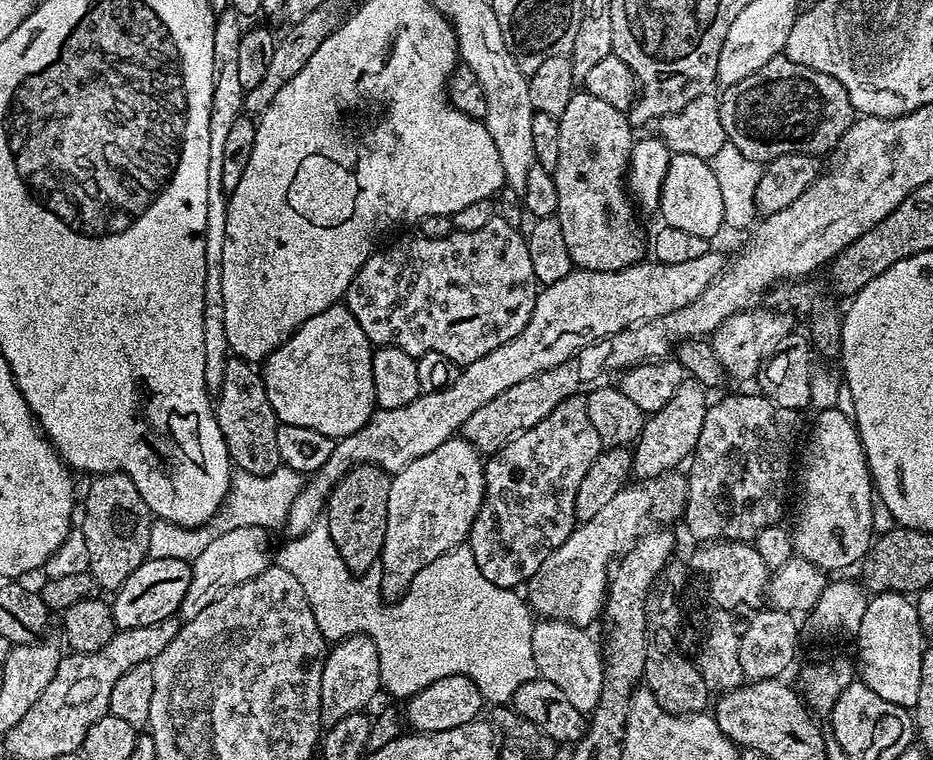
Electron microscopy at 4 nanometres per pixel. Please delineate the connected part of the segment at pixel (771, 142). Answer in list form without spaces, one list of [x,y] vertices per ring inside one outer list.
[[[783,54],[723,91],[724,96],[719,97],[722,130],[726,130],[728,143],[738,146],[751,160],[767,162],[795,152],[815,157],[820,152],[831,153],[854,119],[850,94],[838,78],[802,66]]]

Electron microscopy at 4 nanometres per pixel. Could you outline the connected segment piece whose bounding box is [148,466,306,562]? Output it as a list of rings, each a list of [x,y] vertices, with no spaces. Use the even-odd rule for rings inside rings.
[[[280,467],[269,476],[259,476],[239,470],[232,473],[232,484],[228,487],[228,494],[224,497],[224,504],[220,511],[212,517],[210,523],[205,522],[198,528],[183,528],[169,520],[153,519],[150,526],[150,546],[148,554],[151,558],[182,558],[189,562],[196,560],[206,546],[210,546],[214,533],[229,532],[235,528],[263,528],[273,530],[285,523],[288,511],[294,498],[306,483],[301,473]]]

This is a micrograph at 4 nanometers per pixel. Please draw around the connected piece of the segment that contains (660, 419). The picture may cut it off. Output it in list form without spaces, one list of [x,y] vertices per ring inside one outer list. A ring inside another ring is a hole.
[[[686,378],[678,386],[674,398],[657,412],[651,413],[644,421],[644,429],[636,439],[632,455],[632,476],[637,481],[658,480],[669,475],[671,468],[687,461],[698,446],[698,436],[702,434],[702,424],[706,422],[706,412],[710,403],[709,393],[695,378]]]

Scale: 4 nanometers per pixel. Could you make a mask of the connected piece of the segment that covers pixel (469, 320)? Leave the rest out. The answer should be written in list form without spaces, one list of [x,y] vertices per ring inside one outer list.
[[[497,214],[480,230],[470,230],[469,232],[453,230],[446,238],[430,238],[419,234],[413,236],[413,240],[400,240],[397,244],[390,245],[389,248],[382,249],[383,247],[381,247],[379,250],[373,251],[370,259],[356,271],[347,292],[344,293],[343,303],[350,310],[350,314],[354,314],[354,318],[358,318],[358,326],[362,326],[366,338],[373,346],[406,350],[406,354],[415,357],[427,352],[446,354],[446,358],[463,366],[470,362],[478,362],[478,358],[486,358],[486,354],[490,354],[490,350],[498,350],[498,346],[510,342],[510,338],[514,338],[524,329],[526,322],[530,322],[530,314],[534,314],[538,285],[534,266],[530,262],[528,241],[523,231],[519,232],[510,221],[503,220],[503,215]]]

